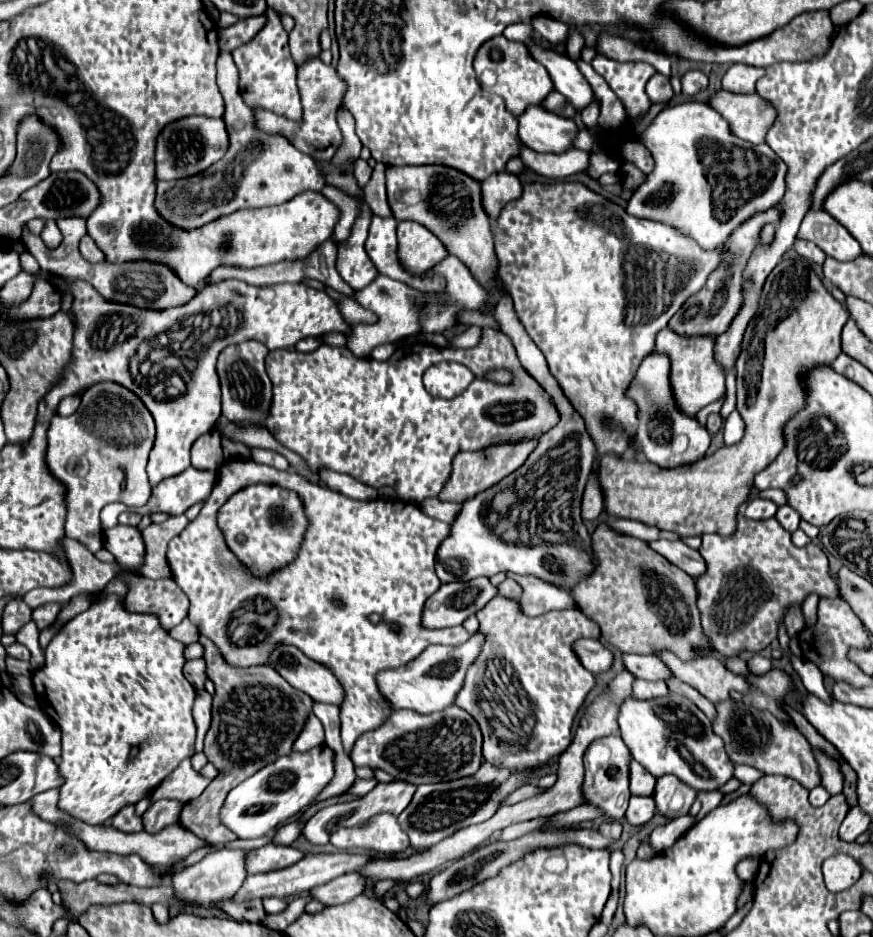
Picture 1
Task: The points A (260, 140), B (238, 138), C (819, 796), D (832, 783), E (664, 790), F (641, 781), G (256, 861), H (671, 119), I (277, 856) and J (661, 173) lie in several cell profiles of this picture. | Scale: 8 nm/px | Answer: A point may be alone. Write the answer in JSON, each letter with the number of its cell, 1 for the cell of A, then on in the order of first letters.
{"A":1,"B":1,"C":2,"D":3,"E":4,"F":5,"G":6,"H":7,"I":6,"J":7}

